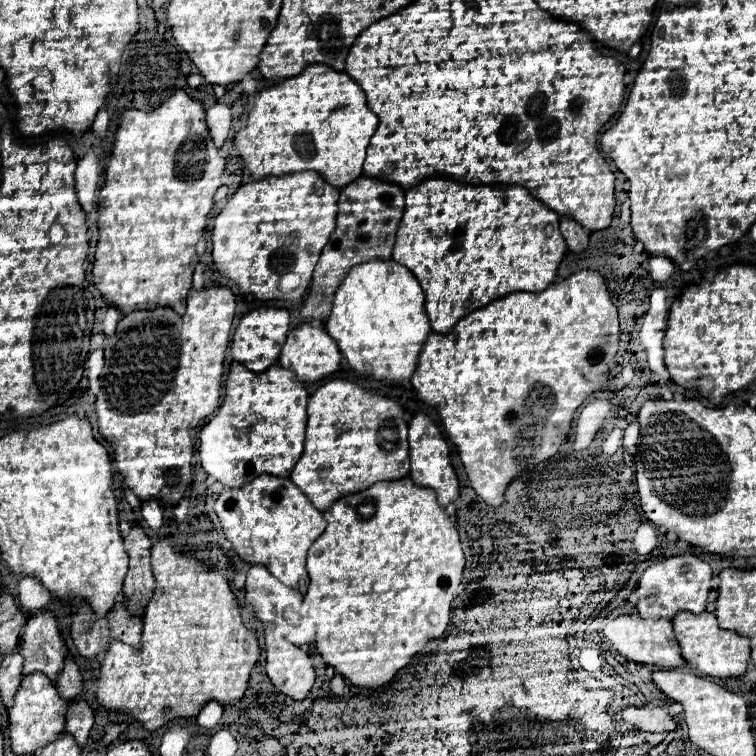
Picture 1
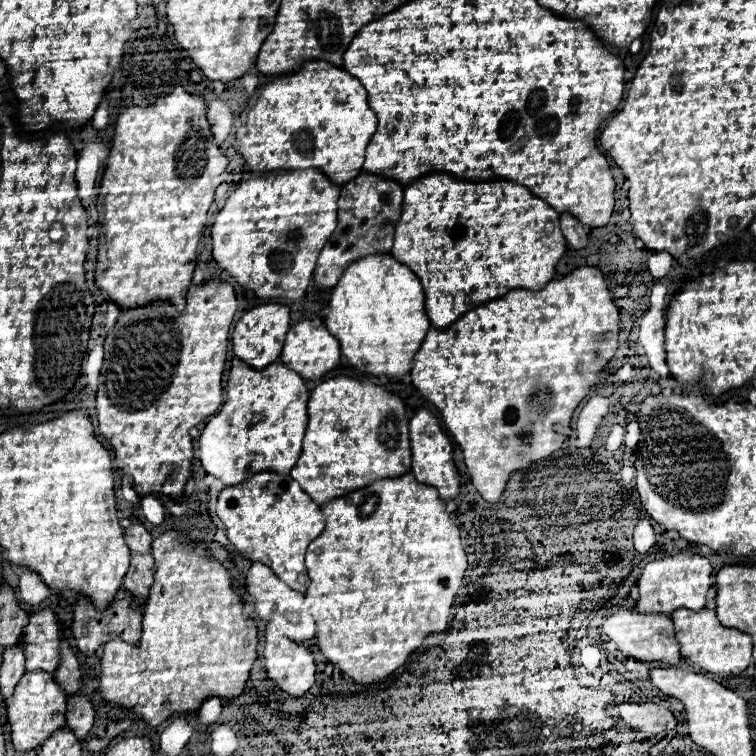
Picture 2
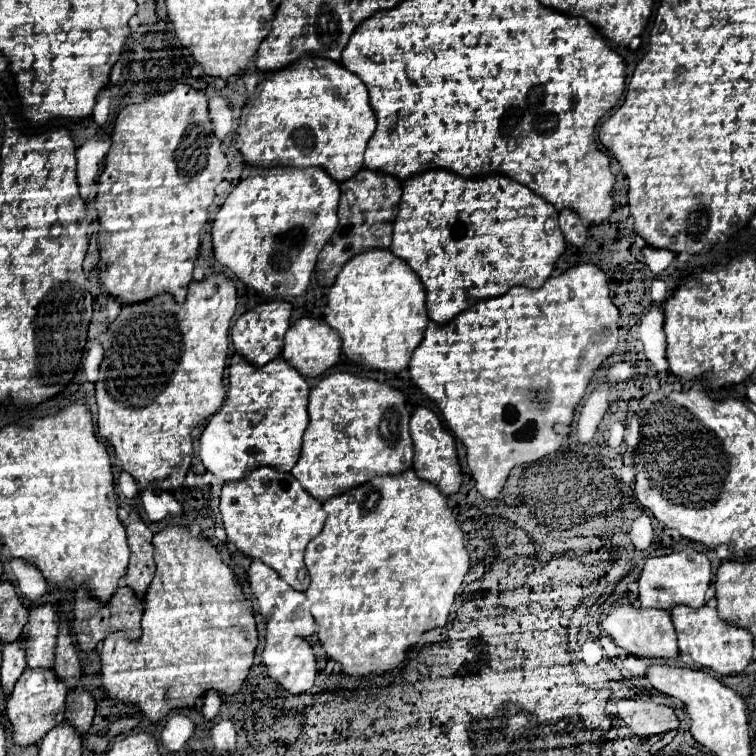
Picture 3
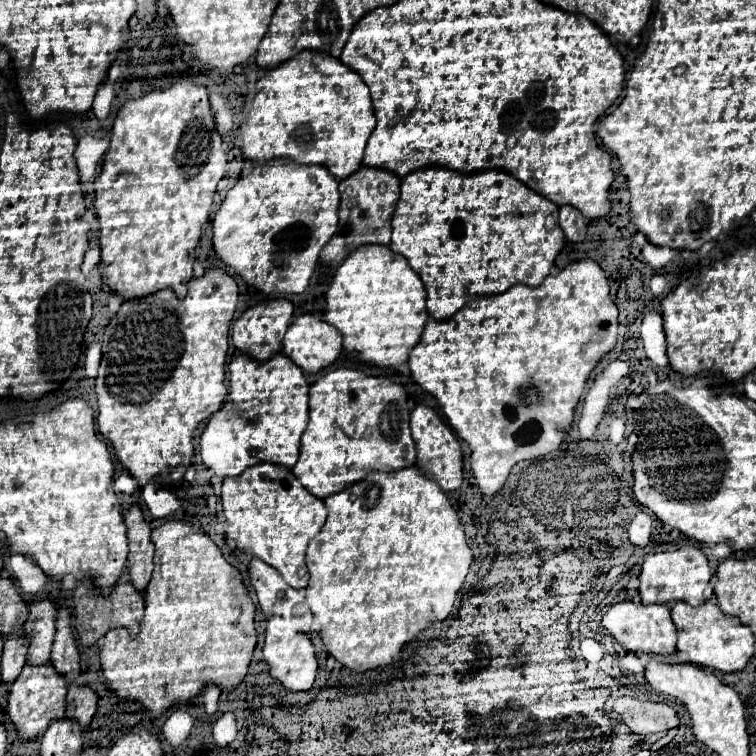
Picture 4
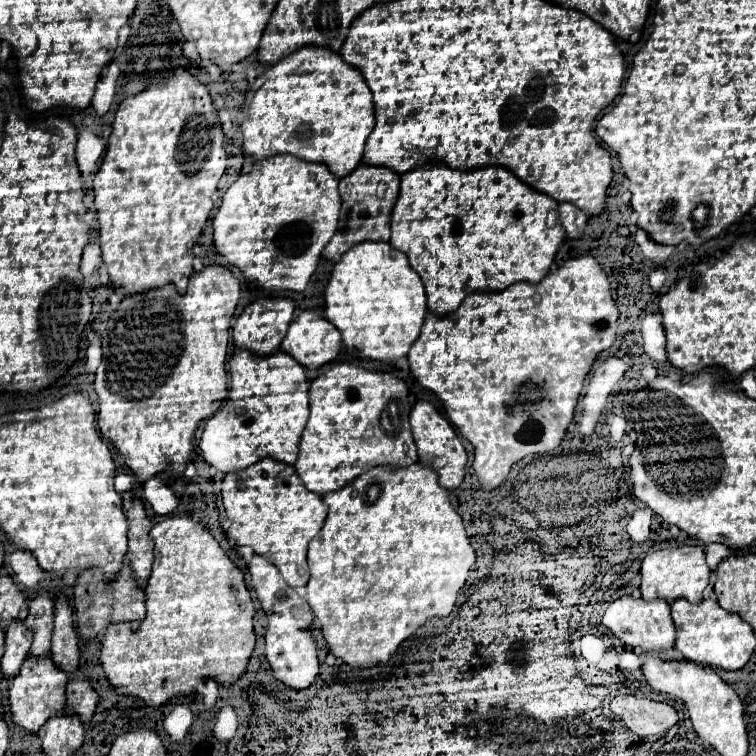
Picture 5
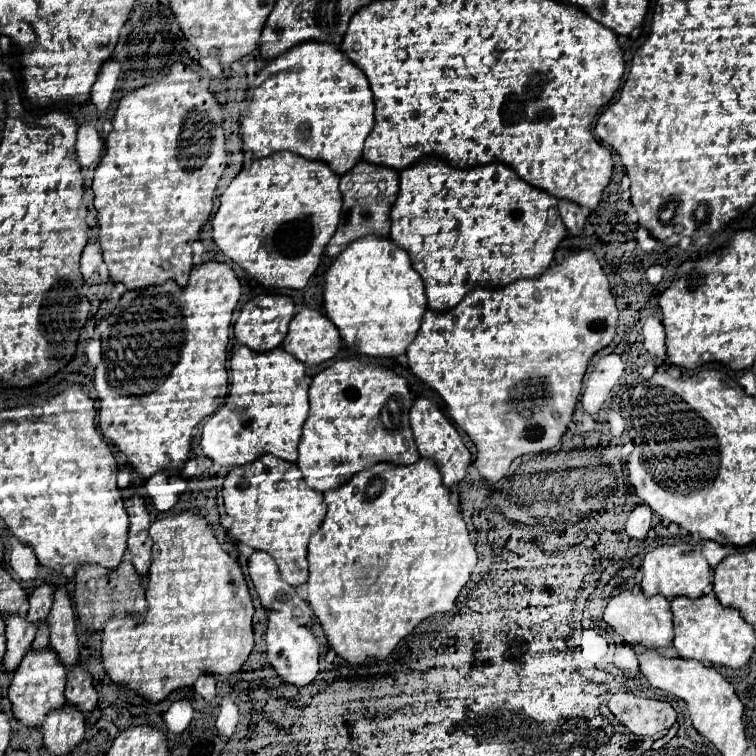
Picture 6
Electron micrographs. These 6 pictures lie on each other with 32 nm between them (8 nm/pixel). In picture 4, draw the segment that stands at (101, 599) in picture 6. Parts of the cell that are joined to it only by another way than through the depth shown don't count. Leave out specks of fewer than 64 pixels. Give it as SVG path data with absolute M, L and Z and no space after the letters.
M124 568L122 578L116 582L116 588L108 596L100 592L96 582L92 582L92 576L84 576L78 580L74 590L74 616L76 616L76 632L84 646L96 644L100 636L108 632L108 628L114 628L118 624L128 624L128 630L136 636L140 630L140 620L144 616L144 594L134 588L134 584L128 578L128 568Z

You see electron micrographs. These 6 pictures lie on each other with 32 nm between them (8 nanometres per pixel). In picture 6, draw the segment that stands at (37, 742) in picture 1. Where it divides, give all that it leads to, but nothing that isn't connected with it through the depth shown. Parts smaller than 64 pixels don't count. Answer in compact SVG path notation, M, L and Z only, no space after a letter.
M30 646L20 666L12 672L12 684L8 688L8 698L12 702L14 716L22 720L26 726L38 728L50 710L60 708L66 702L64 684L66 684L66 666L60 660L56 660L54 648L48 646L36 650L34 646Z

